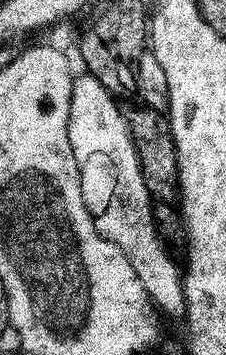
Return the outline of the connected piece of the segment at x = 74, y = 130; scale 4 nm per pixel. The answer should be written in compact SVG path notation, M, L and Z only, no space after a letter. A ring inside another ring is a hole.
M81 73L74 78L69 110L69 140L81 174L83 201L97 226L97 232L110 239L125 254L127 261L131 261L131 269L135 269L135 277L139 277L154 308L162 316L181 317L185 313L183 271L173 264L172 257L165 252L166 244L153 216L155 200L143 181L125 111L117 108L117 103L115 96L94 75Z

